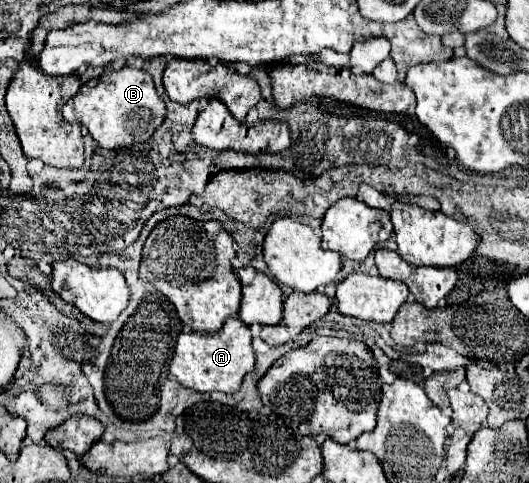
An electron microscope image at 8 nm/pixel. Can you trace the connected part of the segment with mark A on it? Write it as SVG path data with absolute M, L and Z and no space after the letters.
M227 318L219 332L183 332L177 338L175 356L169 372L179 384L197 392L225 392L233 394L239 390L241 380L255 368L255 352L251 348L251 330L239 318Z

